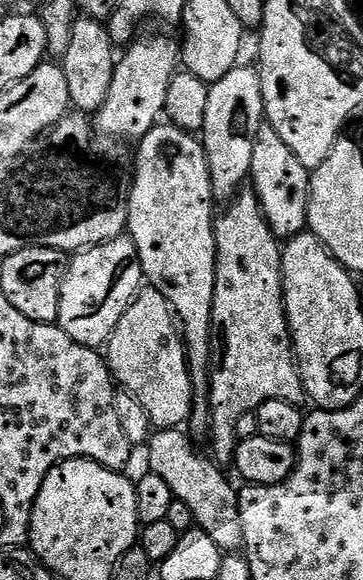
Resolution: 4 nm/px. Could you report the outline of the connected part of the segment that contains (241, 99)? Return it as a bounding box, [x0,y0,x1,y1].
[201,66,265,201]

